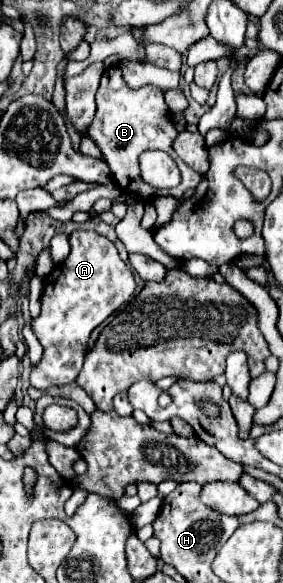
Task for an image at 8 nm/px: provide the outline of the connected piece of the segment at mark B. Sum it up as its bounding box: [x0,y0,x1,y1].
[86,67,202,201]

